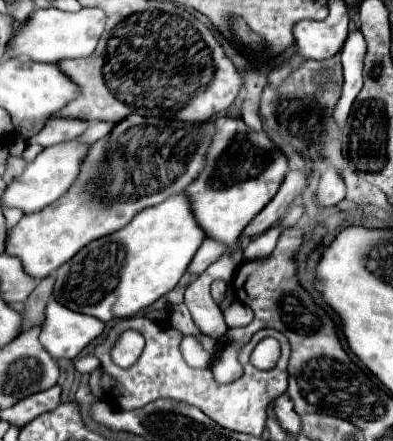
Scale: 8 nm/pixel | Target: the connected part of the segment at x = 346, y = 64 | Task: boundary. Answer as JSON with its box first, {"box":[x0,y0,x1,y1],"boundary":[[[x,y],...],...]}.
{"box":[334,31,366,127],"boundary":[[[354,31],[348,35],[344,49],[342,49],[342,67],[344,67],[344,83],[342,83],[342,95],[338,99],[338,105],[334,107],[334,121],[340,127],[352,107],[352,101],[362,89],[362,67],[364,67],[364,55],[366,55],[366,41],[360,31]]]}

